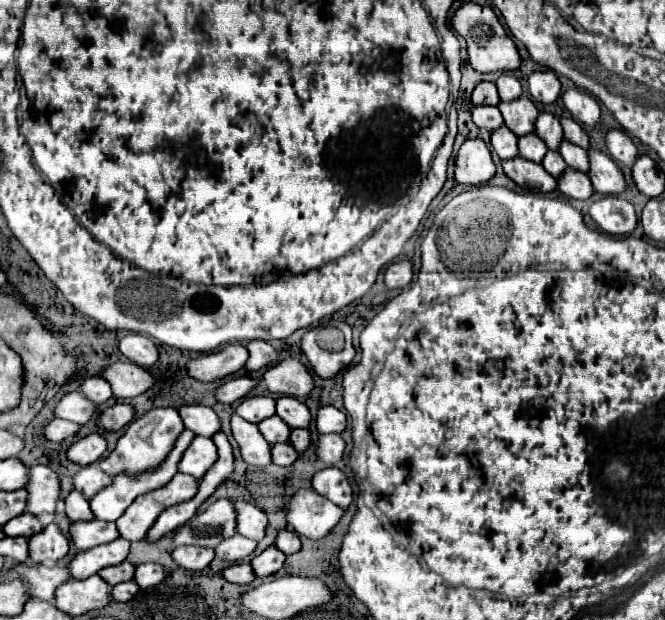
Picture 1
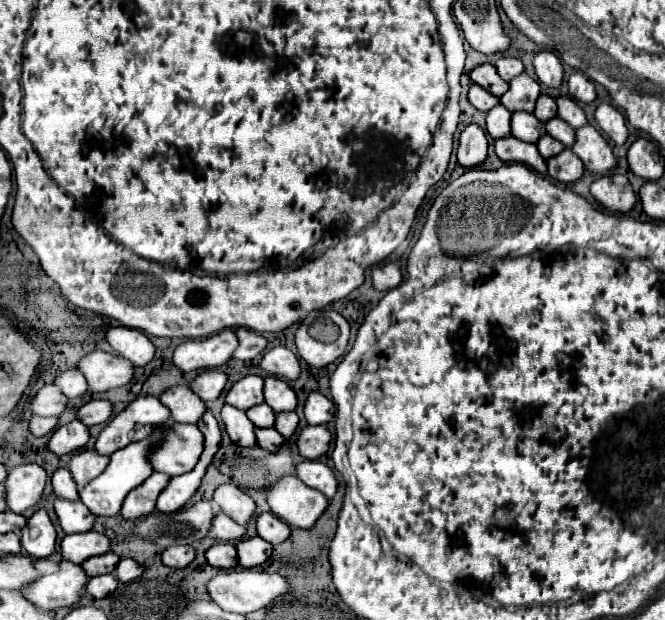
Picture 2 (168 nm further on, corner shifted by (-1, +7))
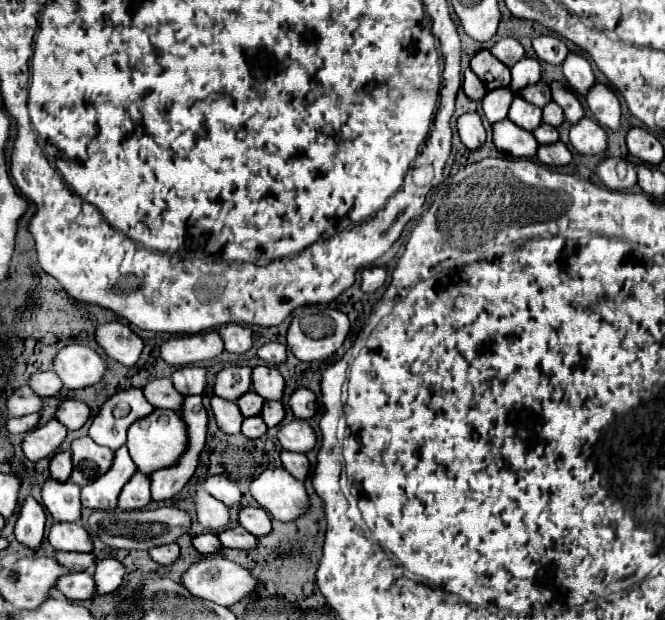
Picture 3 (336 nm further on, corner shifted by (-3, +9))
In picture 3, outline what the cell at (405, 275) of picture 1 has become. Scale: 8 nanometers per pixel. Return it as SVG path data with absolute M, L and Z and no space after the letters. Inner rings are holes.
M377 266L365 268L365 270L361 270L361 290L375 292L377 288L381 288L385 284L385 278L387 278L385 268L377 268Z

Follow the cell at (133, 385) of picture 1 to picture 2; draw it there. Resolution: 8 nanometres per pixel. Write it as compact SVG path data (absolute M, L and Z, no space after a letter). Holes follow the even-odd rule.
M101 350L83 356L77 368L83 370L91 386L91 392L105 392L125 386L133 378L133 370L135 370L127 358Z

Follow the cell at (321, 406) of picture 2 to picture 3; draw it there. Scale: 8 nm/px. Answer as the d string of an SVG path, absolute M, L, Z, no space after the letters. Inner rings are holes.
M297 388L291 396L289 396L289 406L291 412L295 414L295 418L311 418L317 412L317 404L315 404L315 394L307 388Z

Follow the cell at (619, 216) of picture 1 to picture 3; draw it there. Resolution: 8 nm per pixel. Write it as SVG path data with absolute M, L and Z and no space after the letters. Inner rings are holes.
M603 158L597 164L595 174L611 190L629 190L637 182L635 166L625 158Z

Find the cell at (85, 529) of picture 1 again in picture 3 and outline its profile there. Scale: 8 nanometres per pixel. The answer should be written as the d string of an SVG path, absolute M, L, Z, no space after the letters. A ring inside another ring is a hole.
M47 478L41 486L43 506L49 510L53 520L61 522L77 522L81 518L81 502L79 502L79 486L71 480L59 482L55 478Z

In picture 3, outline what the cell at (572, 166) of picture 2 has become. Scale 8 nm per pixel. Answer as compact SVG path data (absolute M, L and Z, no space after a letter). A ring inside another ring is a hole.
M555 142L555 144L541 144L537 148L535 158L547 166L565 166L571 162L573 156L563 142Z

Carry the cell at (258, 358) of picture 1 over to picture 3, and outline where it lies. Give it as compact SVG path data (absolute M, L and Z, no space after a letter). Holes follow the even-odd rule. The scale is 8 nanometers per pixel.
M227 324L217 330L223 338L227 352L247 352L253 346L253 332L241 324Z

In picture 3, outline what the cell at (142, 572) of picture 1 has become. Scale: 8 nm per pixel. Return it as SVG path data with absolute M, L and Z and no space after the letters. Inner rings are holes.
M113 558L99 560L95 564L95 572L93 572L95 594L109 594L109 592L117 590L123 580L123 574L125 574L125 568L121 568L121 562L117 562Z

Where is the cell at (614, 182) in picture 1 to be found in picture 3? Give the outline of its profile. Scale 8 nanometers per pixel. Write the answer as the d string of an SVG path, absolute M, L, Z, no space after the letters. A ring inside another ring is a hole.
M583 116L577 124L571 126L571 144L579 154L605 154L607 132L593 118Z

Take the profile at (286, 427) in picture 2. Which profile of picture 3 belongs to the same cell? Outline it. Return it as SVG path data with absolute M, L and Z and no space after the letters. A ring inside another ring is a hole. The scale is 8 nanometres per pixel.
M269 400L269 402L263 404L261 418L263 418L263 422L265 422L269 428L277 426L277 424L283 420L283 416L285 416L285 410L283 410L283 404L281 404L281 402Z

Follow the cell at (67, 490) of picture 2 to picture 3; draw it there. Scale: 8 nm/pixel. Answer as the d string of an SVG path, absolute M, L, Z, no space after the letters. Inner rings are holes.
M59 450L53 458L51 458L51 476L55 480L69 480L69 472L71 472L71 452L69 450Z

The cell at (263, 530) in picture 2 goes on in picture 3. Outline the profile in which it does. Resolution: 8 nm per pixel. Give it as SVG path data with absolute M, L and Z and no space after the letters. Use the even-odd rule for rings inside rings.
M241 508L237 514L237 522L253 536L265 536L271 532L271 520L261 508Z

